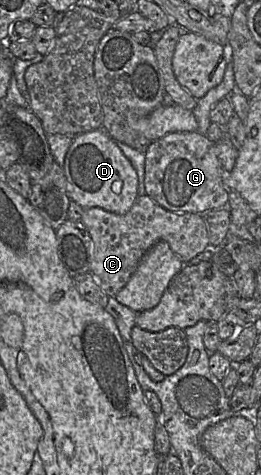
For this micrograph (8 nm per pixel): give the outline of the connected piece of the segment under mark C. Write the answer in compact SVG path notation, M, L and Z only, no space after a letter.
M138 195L130 210L123 215L99 207L83 209L81 222L91 237L90 273L96 278L100 288L108 297L114 297L127 284L144 254L160 240L166 241L184 264L210 247L207 227L201 214L176 213L166 210L147 195Z

